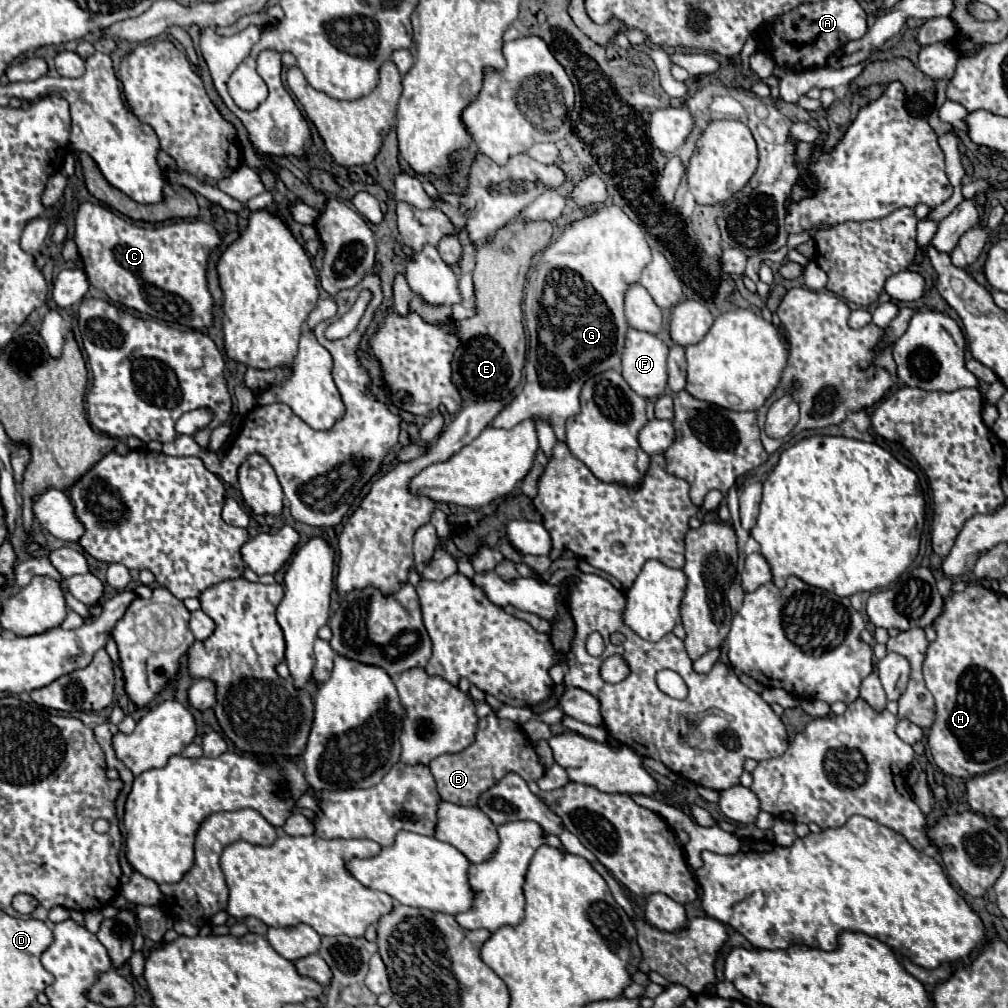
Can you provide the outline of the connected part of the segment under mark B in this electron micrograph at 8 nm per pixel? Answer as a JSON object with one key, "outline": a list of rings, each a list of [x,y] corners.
{"outline":[[[495,713],[479,721],[477,739],[473,745],[469,745],[469,749],[463,749],[461,753],[455,753],[455,755],[437,757],[431,761],[429,769],[437,781],[439,795],[449,803],[465,805],[465,807],[477,805],[481,793],[493,787],[507,773],[517,773],[525,781],[537,781],[545,773],[531,741],[525,739],[523,729],[513,721],[499,719]]]}

